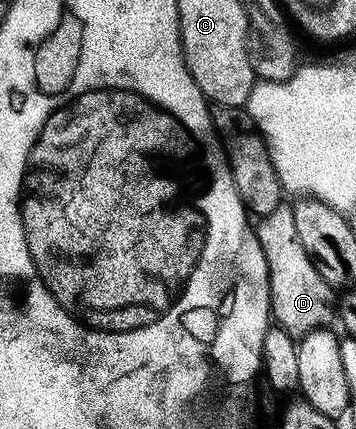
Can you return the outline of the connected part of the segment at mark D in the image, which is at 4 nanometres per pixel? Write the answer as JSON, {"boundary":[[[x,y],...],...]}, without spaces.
{"boundary":[[[290,203],[280,204],[273,214],[262,217],[257,224],[259,245],[265,254],[269,270],[271,314],[274,323],[288,334],[302,338],[318,328],[330,325],[337,316],[337,296],[329,282],[319,273],[319,267],[298,241],[296,223]]]}

